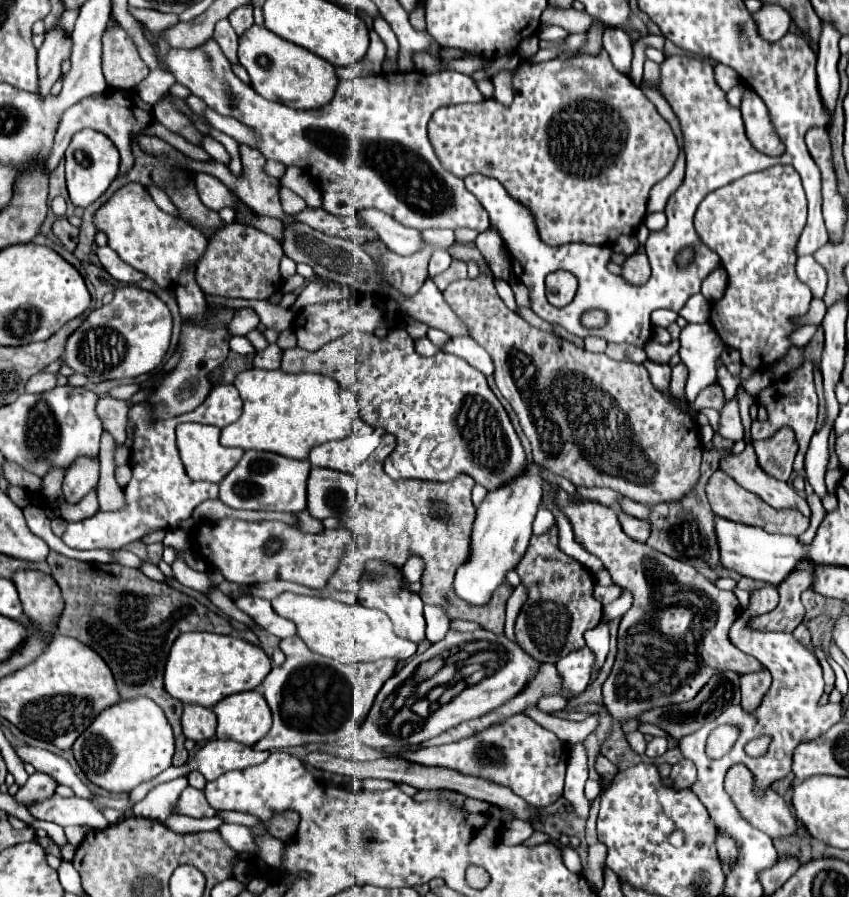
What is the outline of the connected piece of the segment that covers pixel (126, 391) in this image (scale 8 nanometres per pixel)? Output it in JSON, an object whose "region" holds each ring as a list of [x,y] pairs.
{"region":[[[120,385],[108,391],[108,395],[116,397],[116,399],[130,399],[136,391],[140,391],[140,385]]]}

